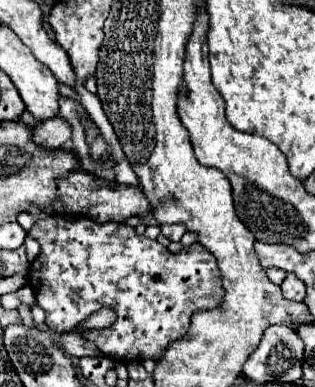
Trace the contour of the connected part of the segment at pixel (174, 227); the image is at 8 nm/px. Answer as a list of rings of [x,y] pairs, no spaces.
[[[170,224],[170,226],[162,226],[162,236],[166,236],[170,242],[180,242],[180,238],[184,236],[186,228],[182,228],[180,224]]]

